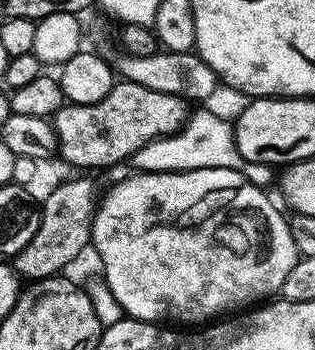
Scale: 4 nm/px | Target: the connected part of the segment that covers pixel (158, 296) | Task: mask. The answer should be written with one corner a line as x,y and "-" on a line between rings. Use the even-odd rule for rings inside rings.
204,168
190,172
137,172
132,175
126,180
119,181
102,200
100,197
93,213
91,229
91,248
92,251
97,251
97,256
101,259
101,268
105,271
103,279
106,286
110,288
111,294
118,300
118,304
126,317
150,322
178,320
181,323
178,325
181,326
201,326
222,314
233,314
238,310
248,309
250,306
280,293
283,278
287,278
287,274
291,274
291,266
295,266
299,253
297,244
293,240
293,229
290,221
281,217
282,209
280,207
277,209
269,201
264,187
252,184
241,172
226,168

